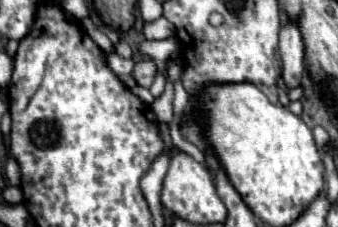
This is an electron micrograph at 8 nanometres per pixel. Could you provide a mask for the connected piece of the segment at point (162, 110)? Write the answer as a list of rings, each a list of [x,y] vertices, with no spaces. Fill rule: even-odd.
[[[167,70],[163,72],[163,76],[165,76],[165,90],[163,90],[163,94],[159,98],[153,100],[151,108],[157,114],[159,122],[169,126],[171,120],[173,120],[173,84],[171,84],[171,80],[167,76]]]

